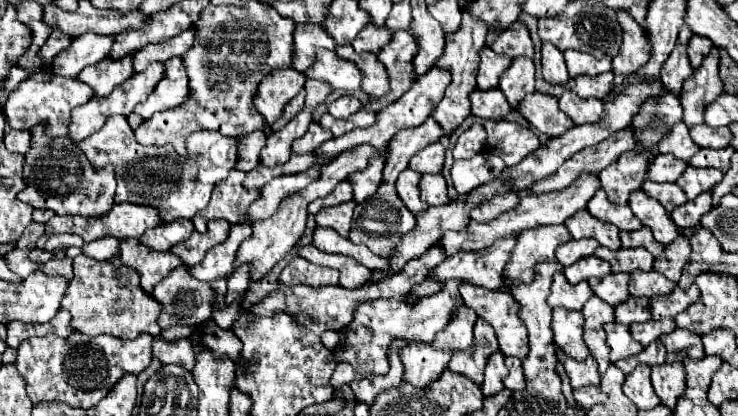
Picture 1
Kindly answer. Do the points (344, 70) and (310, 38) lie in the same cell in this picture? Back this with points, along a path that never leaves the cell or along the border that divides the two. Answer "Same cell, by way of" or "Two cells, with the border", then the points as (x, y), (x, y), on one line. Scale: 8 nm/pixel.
Two cells, with the border (305, 73), (307, 70), (309, 70), (311, 66), (313, 66), (314, 61), (317, 61), (317, 50), (327, 49), (335, 51)

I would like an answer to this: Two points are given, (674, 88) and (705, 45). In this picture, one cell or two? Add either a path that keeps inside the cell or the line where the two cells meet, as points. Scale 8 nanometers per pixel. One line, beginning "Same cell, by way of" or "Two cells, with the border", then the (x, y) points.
Two cells, with the border (694, 33), (693, 36), (691, 36), (691, 39), (688, 43), (687, 56), (689, 62), (691, 63), (691, 66), (695, 70)

